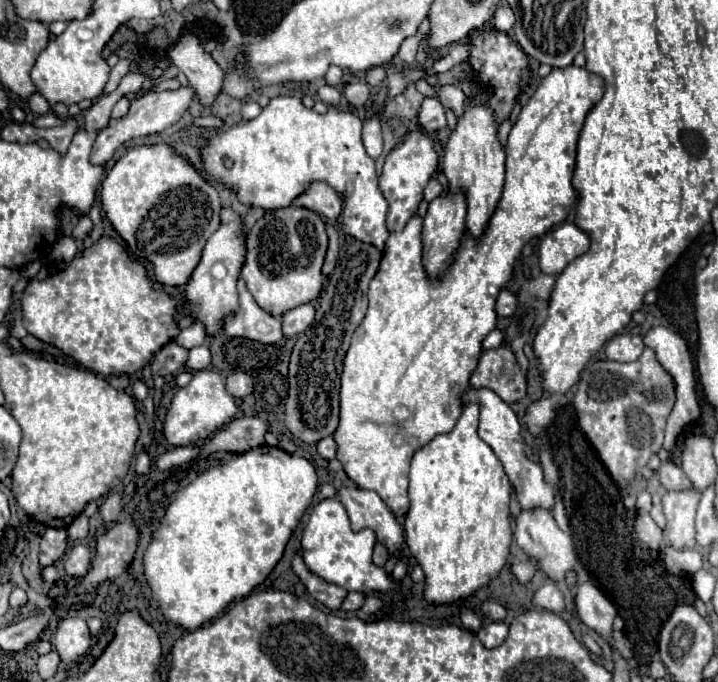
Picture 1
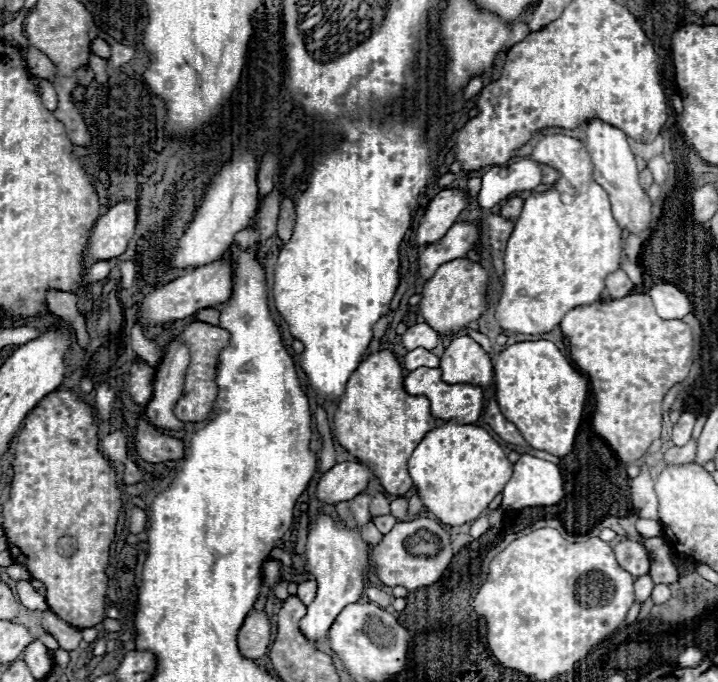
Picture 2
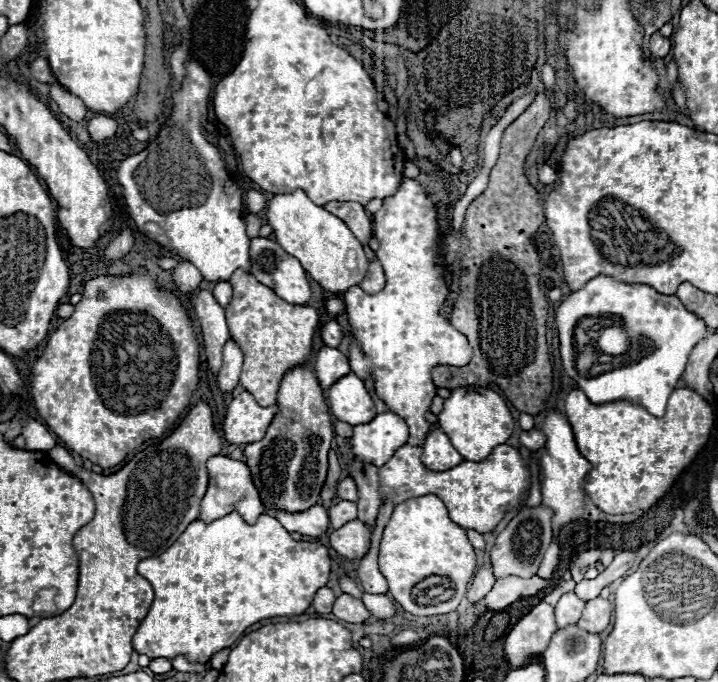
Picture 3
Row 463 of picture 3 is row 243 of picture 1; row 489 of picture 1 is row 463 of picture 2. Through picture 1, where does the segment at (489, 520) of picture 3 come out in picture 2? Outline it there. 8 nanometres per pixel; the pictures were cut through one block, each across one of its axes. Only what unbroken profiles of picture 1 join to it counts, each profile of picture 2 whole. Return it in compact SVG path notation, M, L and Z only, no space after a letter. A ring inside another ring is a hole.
M390 350L370 354L346 382L344 394L336 404L333 433L340 446L366 466L372 466L386 494L404 496L412 488L408 476L408 458L416 442L436 426L430 416L430 402L424 396L410 396L404 390L400 362Z

